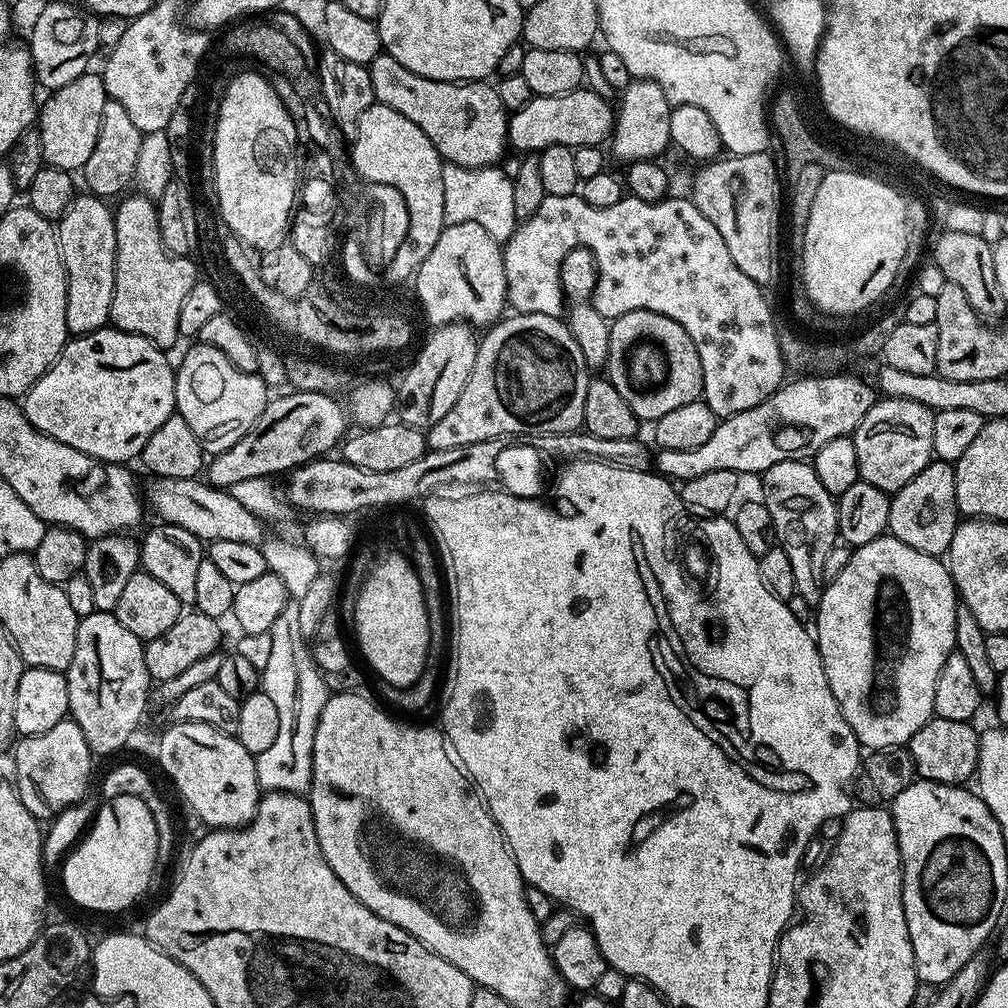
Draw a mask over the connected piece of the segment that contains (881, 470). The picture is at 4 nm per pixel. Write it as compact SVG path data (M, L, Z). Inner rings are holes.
M889 396L880 399L868 407L868 413L851 437L858 458L860 479L878 486L883 492L895 494L899 488L906 486L906 482L910 482L910 478L932 463L936 412L922 401L908 397Z

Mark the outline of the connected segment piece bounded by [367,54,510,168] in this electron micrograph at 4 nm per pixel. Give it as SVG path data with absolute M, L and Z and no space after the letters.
M381 54L367 65L373 97L406 114L430 138L447 163L463 168L486 168L501 163L504 148L509 147L508 117L502 98L491 83L482 80L457 82L431 80L406 70L393 56Z

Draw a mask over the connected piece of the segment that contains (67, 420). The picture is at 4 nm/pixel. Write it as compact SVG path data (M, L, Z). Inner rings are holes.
M111 326L99 328L96 332L87 332L85 336L77 336L69 339L63 350L61 350L59 358L41 374L38 382L34 382L34 386L24 393L22 397L24 416L38 431L46 433L50 438L54 438L66 446L70 446L71 448L87 446L89 449L92 449L98 447L104 440L104 432L100 429L101 408L104 411L104 428L108 431L109 446L112 448L118 447L120 444L120 432L125 432L125 446L130 451L139 453L143 449L145 442L150 438L150 434L154 434L154 430L158 430L158 426L162 426L162 422L166 422L166 418L170 418L176 412L176 373L173 361L168 361L164 356L167 356L165 349L159 348L153 340L147 340L145 336L139 336L133 332L124 332L121 328L113 328Z

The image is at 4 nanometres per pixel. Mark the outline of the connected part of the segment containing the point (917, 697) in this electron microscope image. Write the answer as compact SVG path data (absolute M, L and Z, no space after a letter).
M885 534L874 538L870 542L859 545L856 552L840 568L836 577L829 579L824 585L824 593L820 595L820 603L815 605L816 628L814 635L816 645L820 647L820 657L826 670L826 678L834 698L840 704L840 713L844 721L854 730L856 739L860 741L865 749L875 750L878 748L898 748L907 745L908 739L928 720L931 720L934 713L934 686L938 686L938 674L942 674L942 662L953 652L956 646L956 584L952 575L948 573L948 565L943 559L926 554L922 550L914 550L914 546L908 546L906 542L899 540L897 536Z

